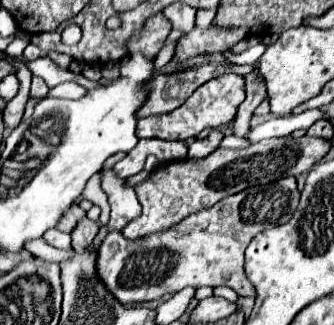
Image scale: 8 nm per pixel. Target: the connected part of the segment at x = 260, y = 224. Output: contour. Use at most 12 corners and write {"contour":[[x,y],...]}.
{"contour":[[296,178],[98,250],[122,304],[192,288],[254,296],[244,250],[288,222]]}

